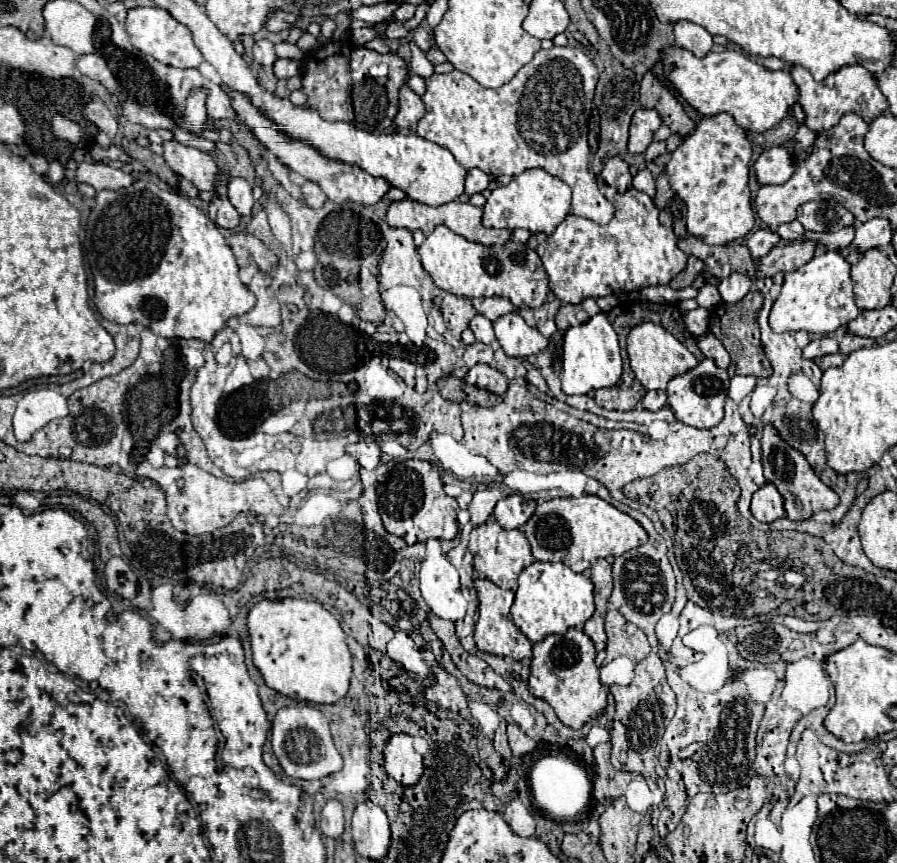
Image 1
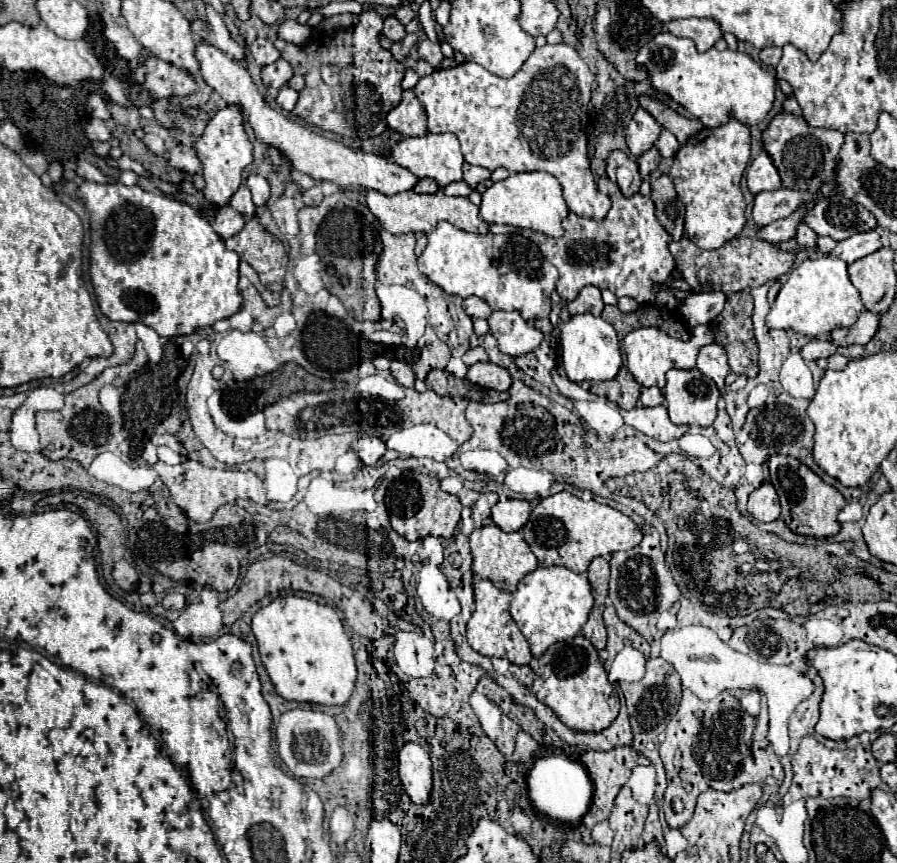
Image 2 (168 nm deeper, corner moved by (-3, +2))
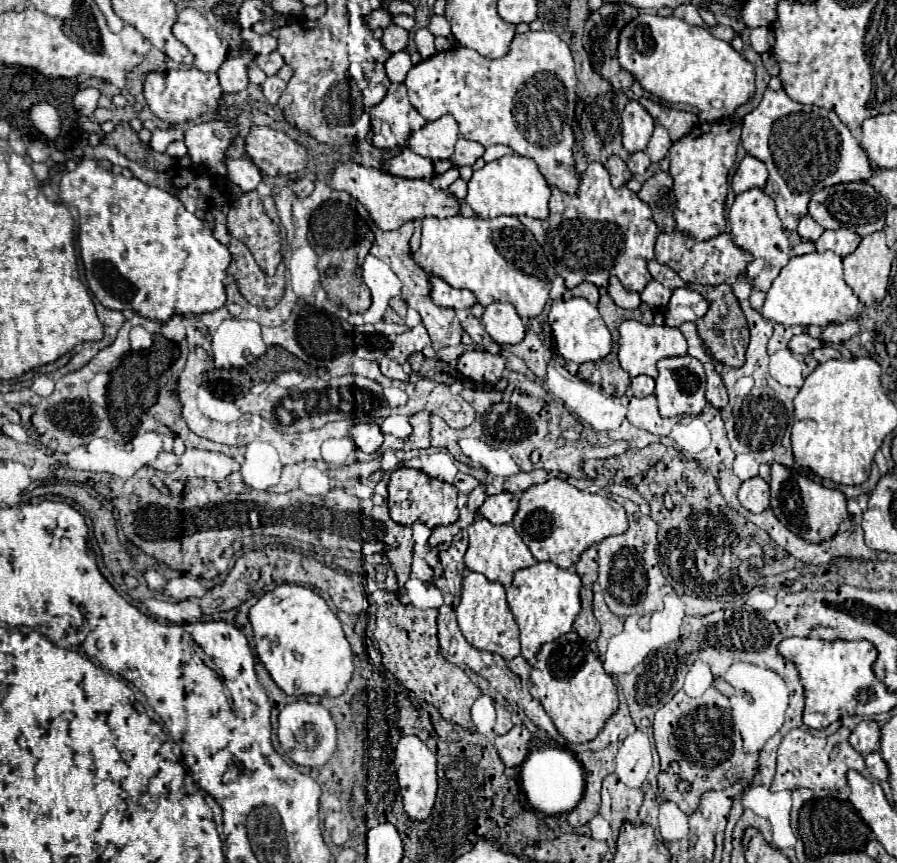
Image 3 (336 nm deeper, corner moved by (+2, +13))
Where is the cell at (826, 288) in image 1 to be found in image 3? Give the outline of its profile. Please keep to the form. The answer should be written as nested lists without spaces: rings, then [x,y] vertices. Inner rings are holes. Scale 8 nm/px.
[[[812,252],[790,258],[766,292],[766,302],[760,314],[766,320],[784,326],[828,326],[832,322],[846,322],[858,314],[858,310],[860,300],[842,278],[842,258],[832,252]]]

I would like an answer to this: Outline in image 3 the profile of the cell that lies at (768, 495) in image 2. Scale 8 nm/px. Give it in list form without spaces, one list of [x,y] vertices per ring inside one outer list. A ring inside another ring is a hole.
[[[760,476],[750,478],[746,482],[742,482],[740,490],[738,490],[738,500],[740,504],[758,514],[764,512],[766,508],[770,508],[770,484],[766,480],[762,480]]]

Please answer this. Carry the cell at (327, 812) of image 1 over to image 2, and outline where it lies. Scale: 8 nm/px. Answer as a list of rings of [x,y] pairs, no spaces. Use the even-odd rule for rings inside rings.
[[[337,807],[333,817],[331,817],[331,823],[329,823],[329,835],[331,835],[331,841],[335,841],[337,845],[345,845],[345,841],[351,837],[353,833],[353,817],[347,813],[347,809],[343,807]]]

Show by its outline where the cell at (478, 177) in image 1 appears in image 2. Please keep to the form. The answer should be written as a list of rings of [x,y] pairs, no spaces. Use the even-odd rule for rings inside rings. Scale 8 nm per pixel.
[[[463,163],[463,181],[469,187],[475,187],[477,183],[483,183],[485,179],[489,179],[489,175],[491,175],[491,171],[485,169],[485,167],[471,165],[471,163]]]

